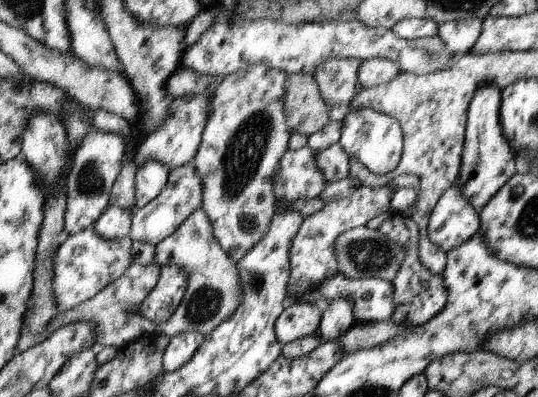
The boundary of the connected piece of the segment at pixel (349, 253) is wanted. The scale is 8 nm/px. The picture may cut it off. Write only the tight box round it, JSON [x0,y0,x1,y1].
[336,226,406,283]

